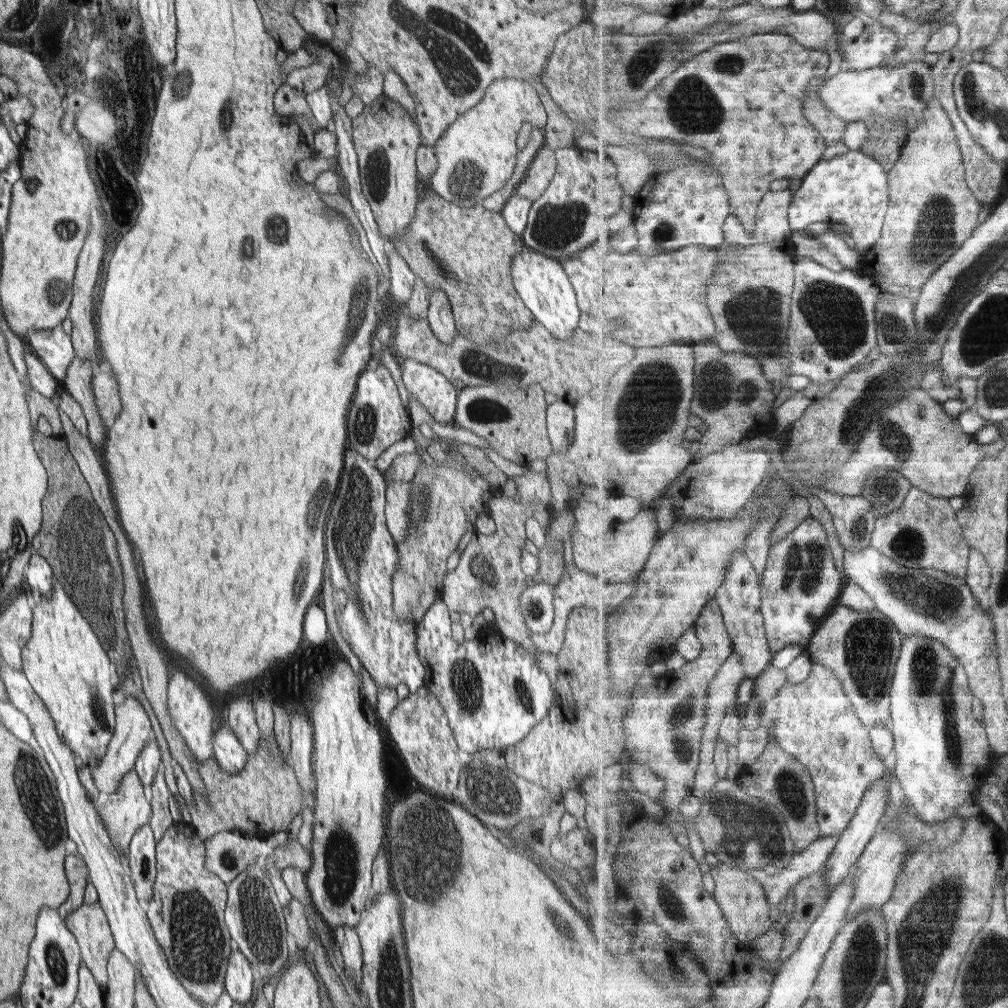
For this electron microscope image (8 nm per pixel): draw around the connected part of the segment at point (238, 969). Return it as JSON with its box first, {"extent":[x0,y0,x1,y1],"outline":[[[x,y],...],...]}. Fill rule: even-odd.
{"extent":[225,946,254,1005],"outline":[[[233,946],[225,974],[225,992],[234,999],[234,1002],[248,1005],[254,994],[252,990],[254,990],[254,972],[250,962]]]}

